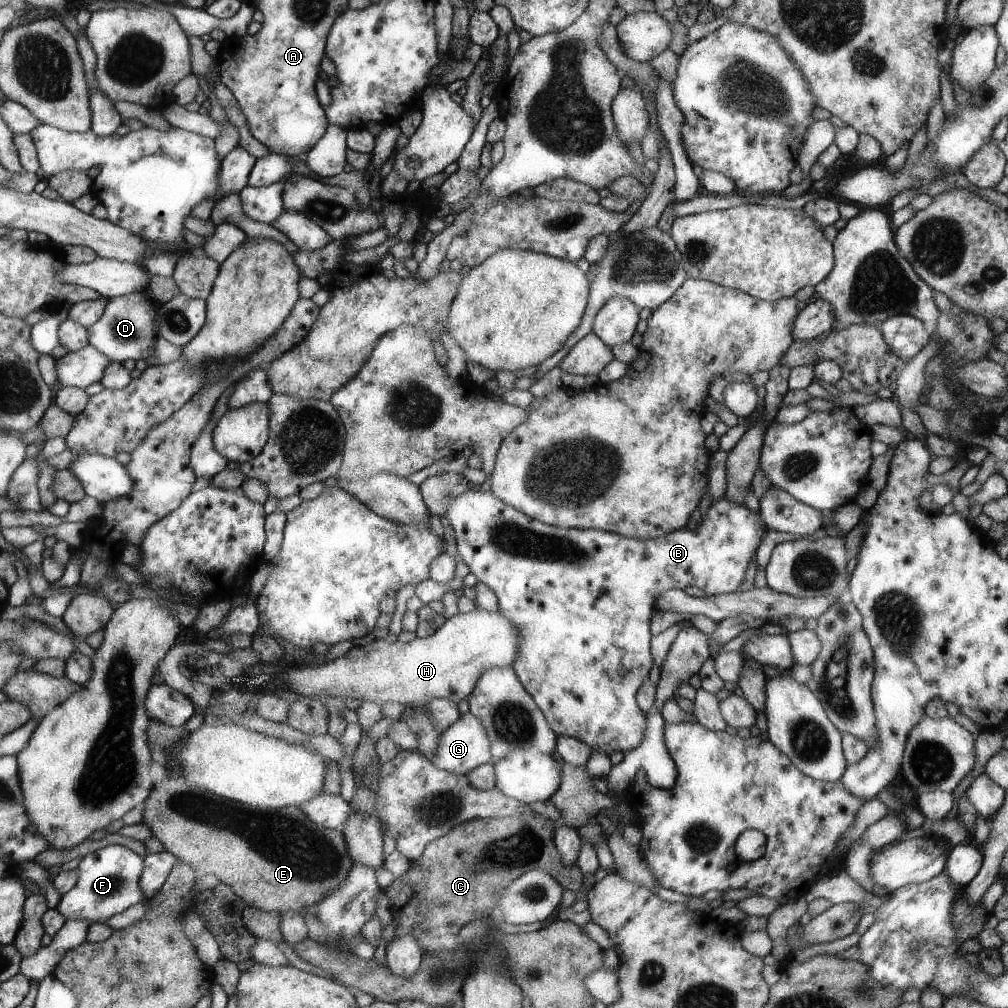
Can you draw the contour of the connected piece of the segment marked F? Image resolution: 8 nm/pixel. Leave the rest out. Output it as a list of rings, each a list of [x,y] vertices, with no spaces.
[[[109,845],[96,850],[80,861],[78,883],[63,894],[58,909],[68,919],[107,923],[113,916],[129,910],[129,906],[146,902],[139,883],[143,868],[141,858],[125,846]]]

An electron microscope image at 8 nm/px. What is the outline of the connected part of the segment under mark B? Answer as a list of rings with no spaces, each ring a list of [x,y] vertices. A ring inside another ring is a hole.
[[[468,486],[459,496],[456,496],[443,514],[453,530],[457,559],[466,564],[469,572],[475,576],[477,582],[488,585],[494,593],[498,610],[516,629],[516,659],[513,659],[512,669],[520,679],[521,684],[536,701],[545,720],[551,725],[557,735],[565,735],[584,742],[589,748],[609,756],[611,752],[619,750],[625,754],[639,747],[644,740],[645,712],[636,703],[635,690],[639,690],[644,682],[649,668],[651,668],[651,655],[649,652],[649,614],[653,610],[653,600],[669,590],[682,590],[686,586],[695,586],[708,595],[732,593],[743,583],[750,561],[755,558],[755,550],[761,542],[761,536],[767,529],[760,515],[750,510],[744,503],[734,503],[732,498],[721,495],[713,499],[707,511],[701,515],[701,520],[692,528],[687,526],[668,532],[654,539],[637,540],[635,537],[617,536],[604,530],[575,530],[575,528],[561,528],[546,525],[525,513],[506,505],[489,491],[481,491],[479,487]]]

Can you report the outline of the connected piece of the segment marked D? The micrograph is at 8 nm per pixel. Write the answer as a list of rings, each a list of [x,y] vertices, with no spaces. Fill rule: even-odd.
[[[142,290],[133,291],[110,299],[104,315],[88,328],[90,344],[109,355],[113,361],[126,363],[132,360],[144,360],[154,346],[157,337],[155,322],[156,312]]]

